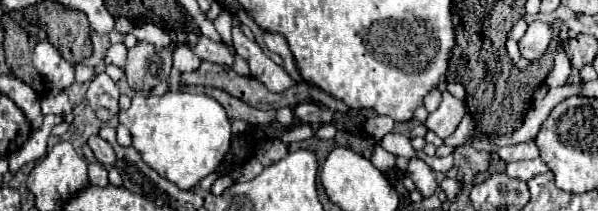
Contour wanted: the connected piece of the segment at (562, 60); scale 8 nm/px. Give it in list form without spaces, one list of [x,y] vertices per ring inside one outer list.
[[[559,46],[557,48],[557,55],[555,55],[555,67],[553,67],[551,73],[547,75],[545,85],[547,85],[547,87],[565,85],[567,79],[569,79],[569,75],[571,75],[571,61],[569,61],[569,57],[565,55],[564,47]]]

